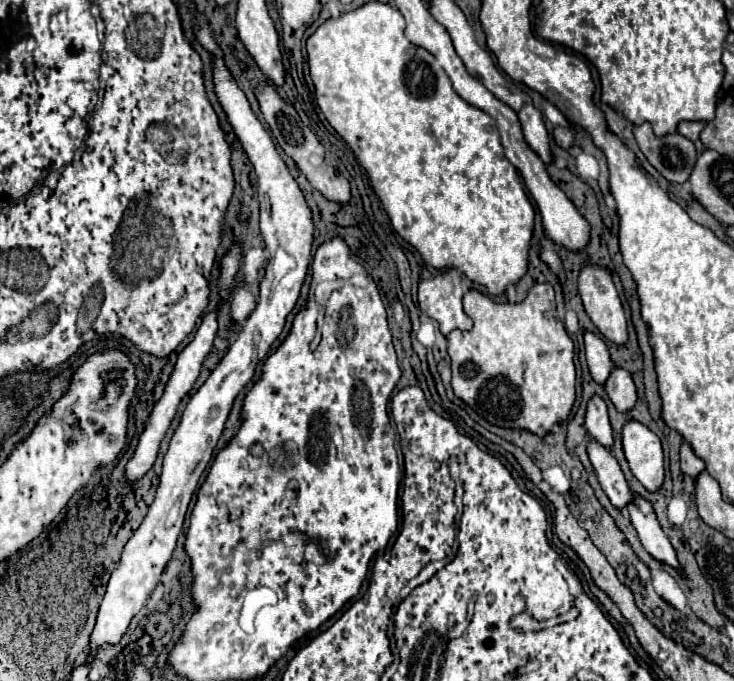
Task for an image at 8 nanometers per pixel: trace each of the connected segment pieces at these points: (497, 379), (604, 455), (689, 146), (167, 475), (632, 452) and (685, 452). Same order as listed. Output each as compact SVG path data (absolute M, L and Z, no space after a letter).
M548 283L534 285L522 303L496 303L480 291L464 295L464 311L472 317L472 331L454 329L448 335L448 355L452 359L452 389L458 399L470 405L488 423L506 429L524 429L538 437L548 435L554 425L570 417L576 401L574 343L562 321L556 317L554 289Z
M594 439L588 445L588 455L592 461L592 467L598 475L598 481L604 489L604 493L608 495L610 503L620 509L622 513L626 513L628 503L632 503L634 499L634 491L630 489L618 461L610 455L610 451L606 451L600 443L596 443Z
M650 123L634 127L634 137L646 159L664 175L670 183L686 183L692 167L696 165L698 151L694 143L680 133L656 137Z
M200 23L196 37L202 43L202 47L214 55L214 85L216 85L218 101L226 111L236 137L240 139L246 155L250 157L256 169L258 201L260 201L260 231L270 257L266 265L266 275L260 283L260 301L256 309L246 319L244 327L240 329L238 337L234 339L234 343L230 345L228 353L222 357L218 367L212 371L206 383L190 397L182 413L180 425L170 439L170 447L164 455L164 469L156 491L156 499L150 505L150 511L142 521L142 525L138 527L138 531L126 543L122 551L122 559L118 567L112 571L112 577L108 581L106 595L98 611L96 627L92 631L92 643L90 643L92 657L96 655L100 645L118 643L122 639L122 635L128 629L128 623L142 609L148 595L154 591L156 583L160 581L160 575L166 563L170 561L178 535L182 531L190 499L198 487L198 479L212 459L214 447L222 435L222 429L232 411L234 399L246 387L246 383L252 381L256 365L268 355L272 343L282 333L288 313L296 307L296 301L300 297L300 287L304 283L304 277L308 273L308 265L312 259L310 255L312 243L314 243L312 211L306 205L306 199L298 189L298 183L290 175L286 163L280 159L272 137L252 113L246 95L238 89L230 71L224 67L222 51L212 37L212 29L206 23Z
M632 419L622 431L622 447L634 477L648 491L660 491L664 483L664 453L660 439L646 425Z
M686 441L680 447L680 463L682 463L682 471L690 477L696 477L700 471L704 471L704 461L692 451L692 447Z

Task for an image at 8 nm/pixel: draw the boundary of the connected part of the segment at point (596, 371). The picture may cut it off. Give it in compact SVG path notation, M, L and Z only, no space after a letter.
M586 333L584 343L586 343L586 361L588 361L590 375L596 383L604 385L604 379L608 379L608 371L612 371L614 367L610 359L610 351L606 343L594 333Z

